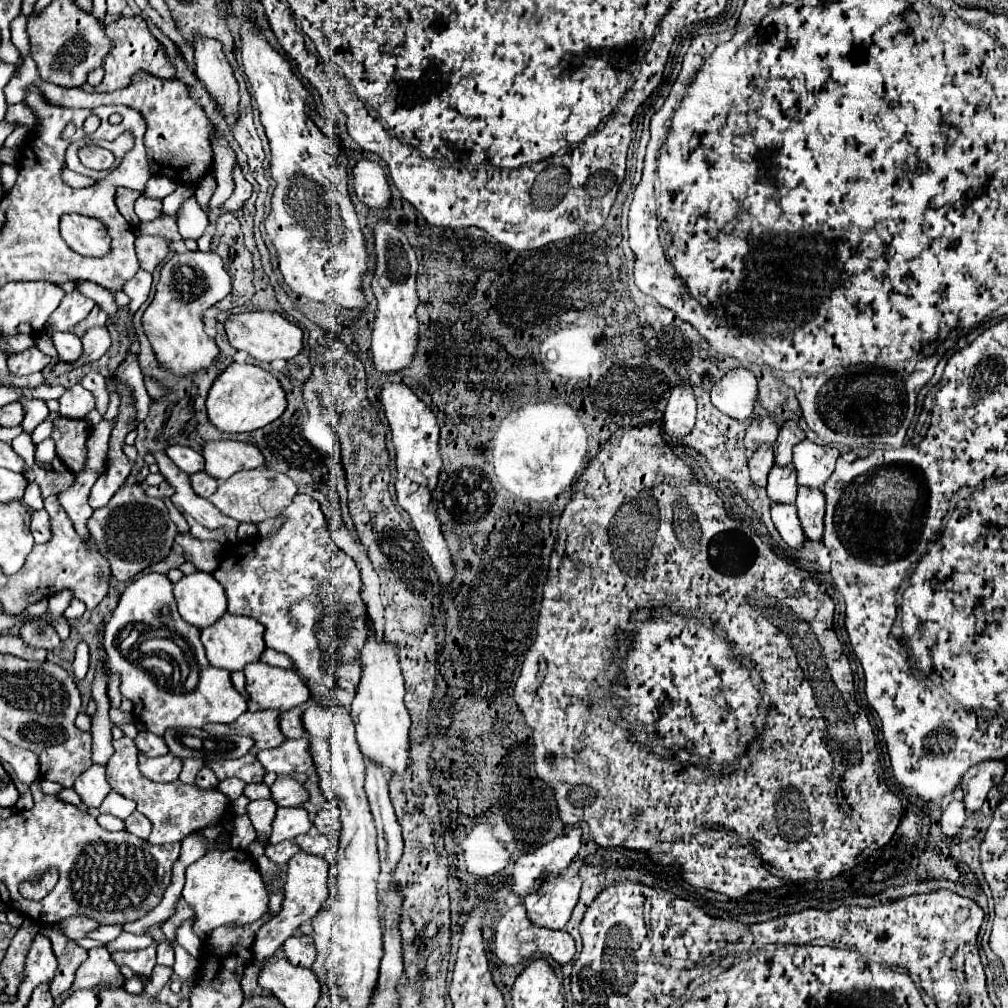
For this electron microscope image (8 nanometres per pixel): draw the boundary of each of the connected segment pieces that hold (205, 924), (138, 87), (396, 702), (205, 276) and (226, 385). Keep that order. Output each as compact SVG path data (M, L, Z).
M220 823L208 825L200 829L202 837L206 837L206 855L188 865L186 869L186 885L182 891L182 897L192 905L194 909L194 931L200 939L206 939L210 935L210 929L216 929L220 925L246 925L250 921L256 921L262 917L268 909L268 893L264 887L264 881L260 873L256 871L256 865L252 863L250 855L232 849L230 845L218 847L218 837L224 833L224 827Z
M18 15L12 25L12 43L18 47L20 53L24 53L24 65L22 69L8 81L4 93L6 93L6 103L14 105L20 103L22 97L26 95L26 85L38 85L42 89L42 95L54 103L54 105L66 105L66 107L88 107L94 109L98 105L126 105L136 109L144 121L146 121L146 155L150 161L150 171L154 175L168 175L174 177L180 183L188 183L188 185L198 185L202 181L202 177L212 169L212 145L210 145L210 121L206 117L206 113L202 111L202 107L188 95L188 87L178 81L178 79L158 79L158 77L150 77L148 73L136 73L132 85L114 91L114 93L86 93L80 87L74 89L62 89L58 85L50 85L50 83L42 83L36 71L36 65L32 61L32 57L28 55L30 43L26 37L26 17Z
M368 621L368 637L360 653L362 677L356 685L356 695L350 705L350 715L356 725L356 741L360 751L374 763L386 767L390 773L404 773L408 769L408 731L410 715L404 705L404 677L398 665L398 649L386 639L378 641Z
M202 251L176 253L162 267L154 301L144 311L142 325L152 343L158 363L166 371L178 377L186 377L212 365L212 361L220 355L220 349L214 343L214 339L204 333L202 315L206 313L206 309L210 309L230 293L232 293L230 275L226 273L224 263L216 253Z
M232 363L212 385L208 393L208 419L224 433L248 433L276 421L286 409L286 393L280 381L258 365Z

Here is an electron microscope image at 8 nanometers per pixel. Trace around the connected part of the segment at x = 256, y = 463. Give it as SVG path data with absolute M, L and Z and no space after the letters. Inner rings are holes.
M210 441L202 451L206 459L206 473L218 481L242 469L256 469L262 465L262 455L256 447L240 441Z

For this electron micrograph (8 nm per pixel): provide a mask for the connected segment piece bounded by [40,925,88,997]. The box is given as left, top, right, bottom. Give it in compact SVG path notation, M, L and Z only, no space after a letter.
M42 925L40 933L50 939L52 951L54 951L54 955L58 959L58 971L56 971L54 981L50 983L50 993L52 993L52 997L60 997L64 991L68 991L72 987L74 973L80 967L80 963L86 961L88 951L78 947L68 937L64 937L60 933L58 925Z

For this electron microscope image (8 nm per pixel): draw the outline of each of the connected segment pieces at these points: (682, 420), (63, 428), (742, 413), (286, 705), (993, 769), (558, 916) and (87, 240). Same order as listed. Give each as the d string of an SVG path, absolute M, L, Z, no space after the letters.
M688 383L672 389L672 395L664 413L664 431L668 437L684 437L692 431L696 419L696 399Z
M60 417L58 429L52 433L52 439L56 443L56 453L60 459L68 465L72 473L78 473L84 469L86 463L86 439L90 435L90 427L82 419L66 419Z
M738 367L722 375L712 387L710 399L714 407L736 421L748 421L754 413L754 401L758 397L758 385L752 371Z
M250 663L244 669L246 691L260 709L290 711L310 699L308 687L288 669L278 669L266 663Z
M990 759L990 761L982 761L970 767L964 773L960 787L964 791L964 805L968 811L978 811L982 807L992 785L998 785L998 781L1002 781L1004 769L1006 769L1004 761Z
M550 877L542 889L524 897L528 919L542 929L564 929L580 893L580 877L564 881L562 877Z
M64 215L60 231L70 249L84 257L104 257L110 253L110 237L106 225L96 217Z

